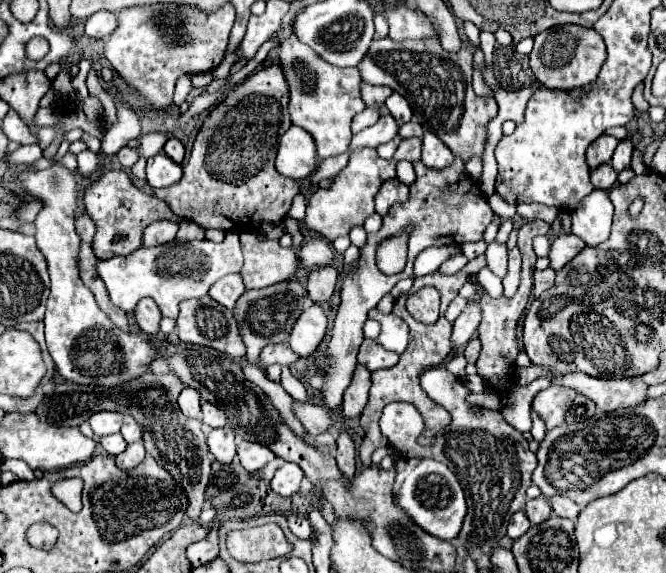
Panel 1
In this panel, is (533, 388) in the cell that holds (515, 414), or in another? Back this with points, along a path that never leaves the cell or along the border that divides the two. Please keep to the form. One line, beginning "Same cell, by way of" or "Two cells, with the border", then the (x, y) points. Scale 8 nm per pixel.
Same cell, by way of (523, 402)

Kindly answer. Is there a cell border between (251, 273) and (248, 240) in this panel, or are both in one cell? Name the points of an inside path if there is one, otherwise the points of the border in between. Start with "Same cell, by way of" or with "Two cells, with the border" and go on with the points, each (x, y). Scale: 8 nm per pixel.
Same cell, by way of (248, 257)

